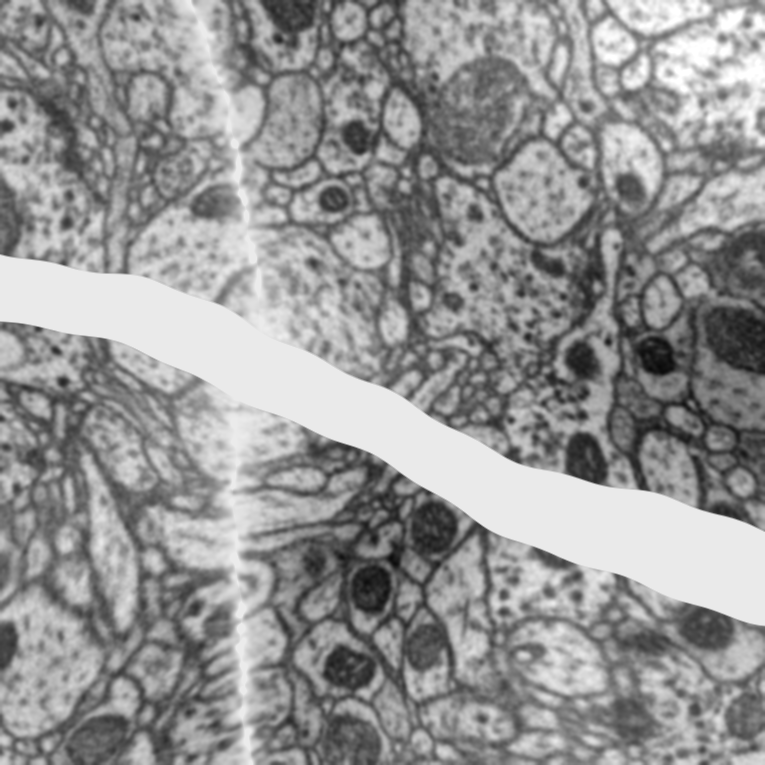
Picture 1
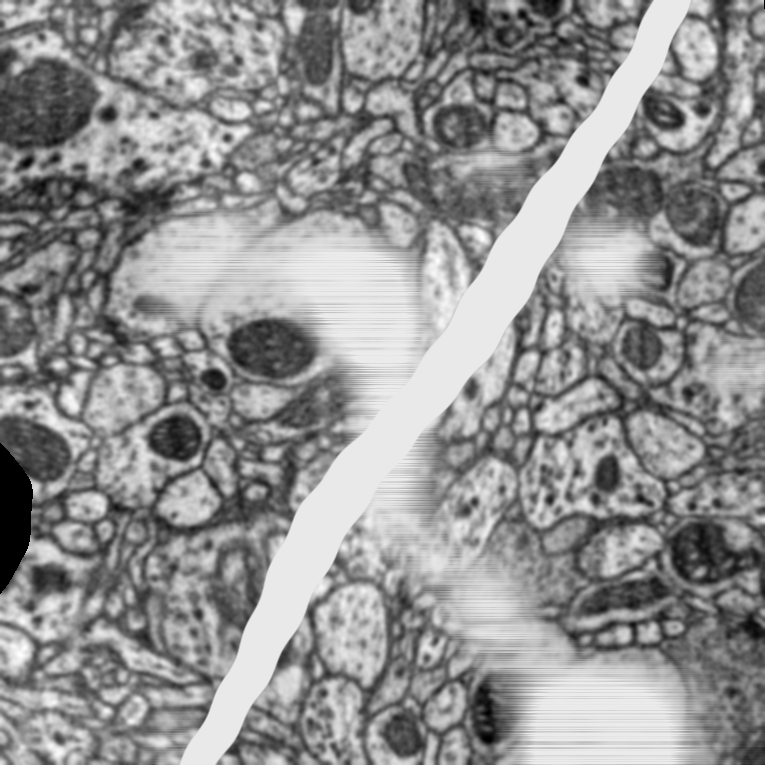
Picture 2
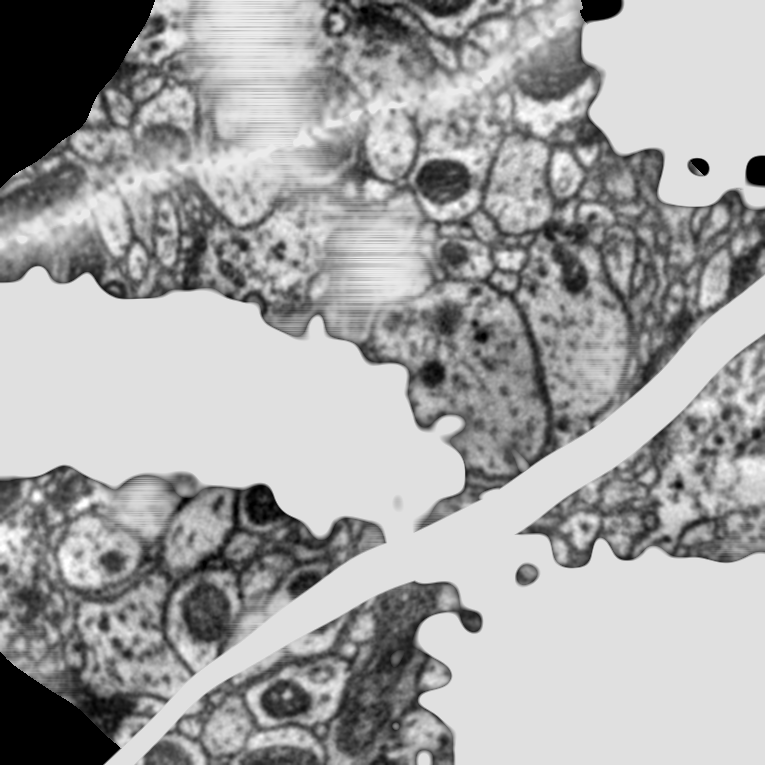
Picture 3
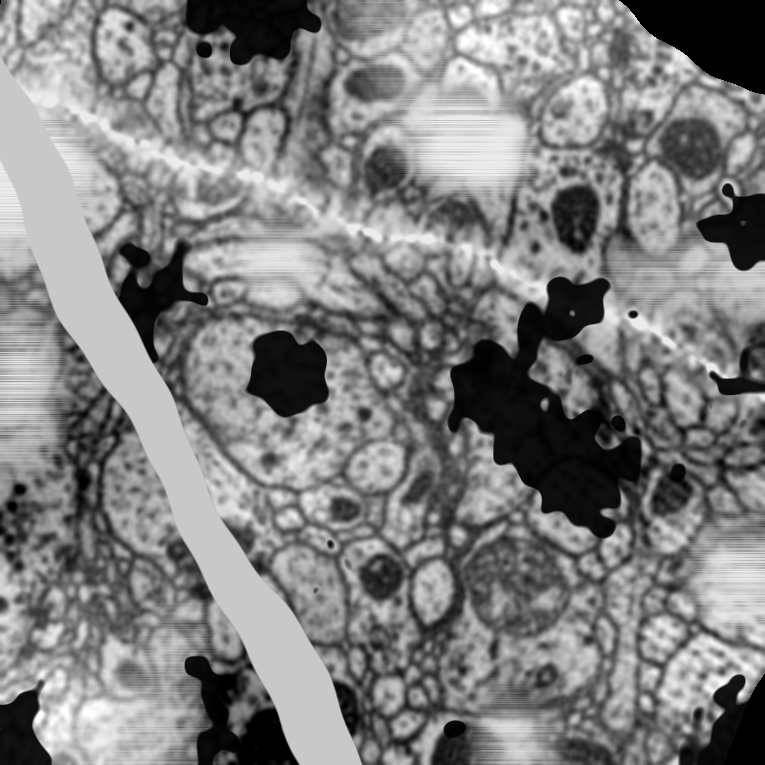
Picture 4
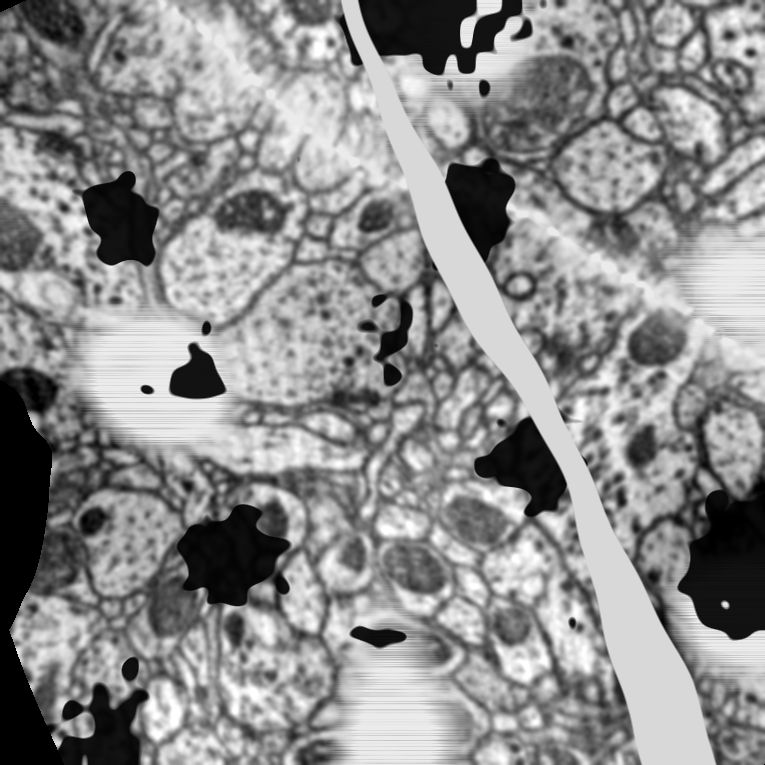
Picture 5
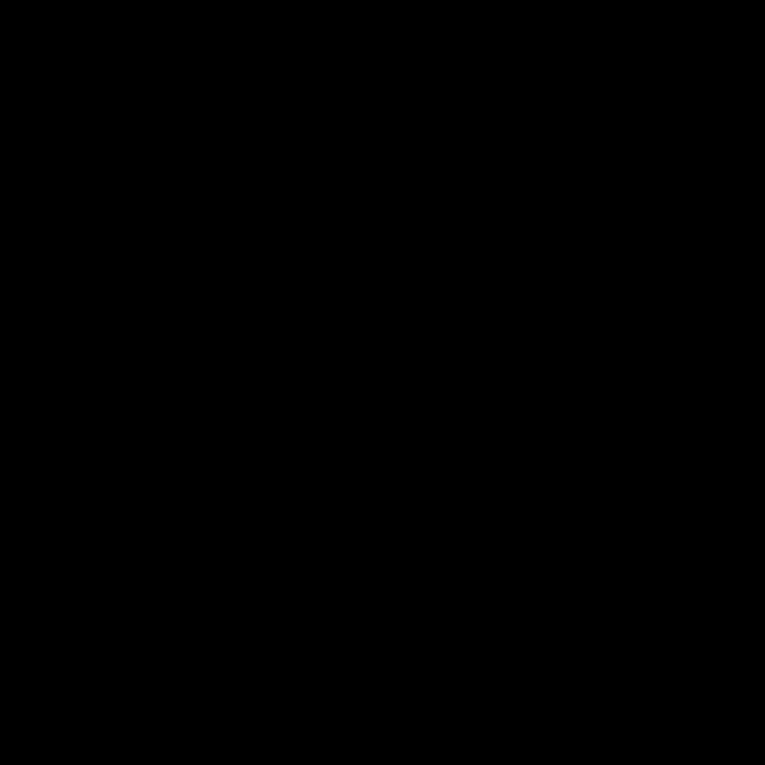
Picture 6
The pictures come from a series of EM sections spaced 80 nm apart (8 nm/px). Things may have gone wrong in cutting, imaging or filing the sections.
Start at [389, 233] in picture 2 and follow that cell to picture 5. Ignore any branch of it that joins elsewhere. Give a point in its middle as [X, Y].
[328, 424]

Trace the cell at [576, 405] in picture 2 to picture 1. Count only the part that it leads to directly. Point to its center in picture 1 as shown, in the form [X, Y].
[457, 586]

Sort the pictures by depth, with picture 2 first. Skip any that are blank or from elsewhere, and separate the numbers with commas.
2, 3, 4, 1, 5

